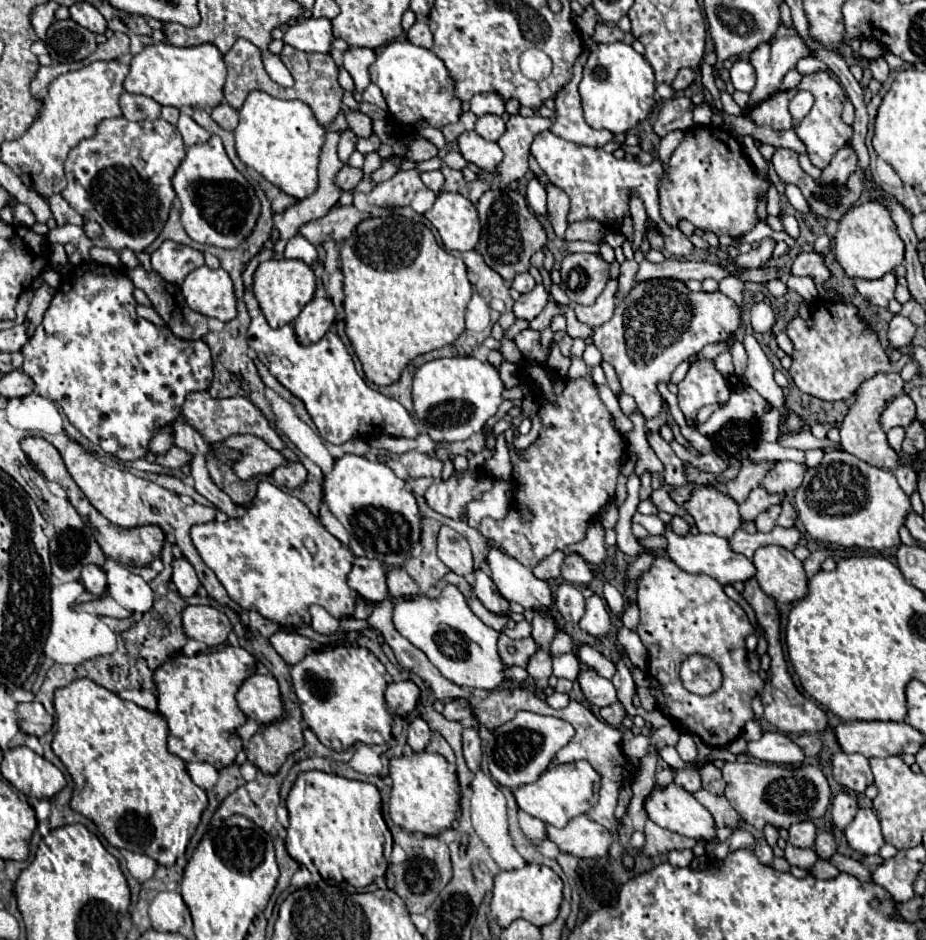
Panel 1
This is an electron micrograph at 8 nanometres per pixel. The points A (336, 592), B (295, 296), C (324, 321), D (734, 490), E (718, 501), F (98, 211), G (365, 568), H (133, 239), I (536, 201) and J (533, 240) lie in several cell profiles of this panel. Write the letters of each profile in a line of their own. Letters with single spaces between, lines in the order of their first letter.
A
B
C
D
E
F H
G
I
J

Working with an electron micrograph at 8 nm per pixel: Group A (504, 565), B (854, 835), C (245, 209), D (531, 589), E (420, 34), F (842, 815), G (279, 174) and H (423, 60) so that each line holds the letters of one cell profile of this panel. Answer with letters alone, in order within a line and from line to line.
A D
B
C
E
F
G
H

